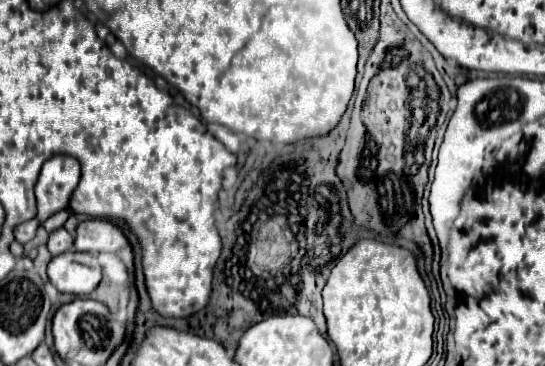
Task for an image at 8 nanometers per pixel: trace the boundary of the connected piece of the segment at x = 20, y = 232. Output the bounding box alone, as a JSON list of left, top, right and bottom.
[16,218,40,244]

